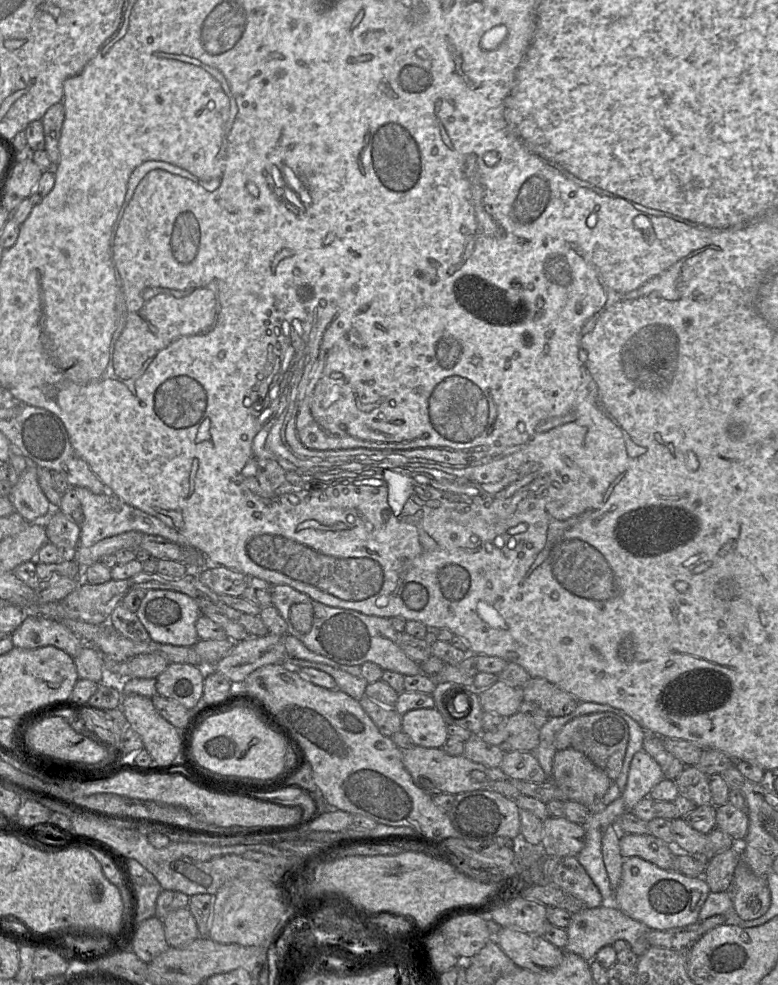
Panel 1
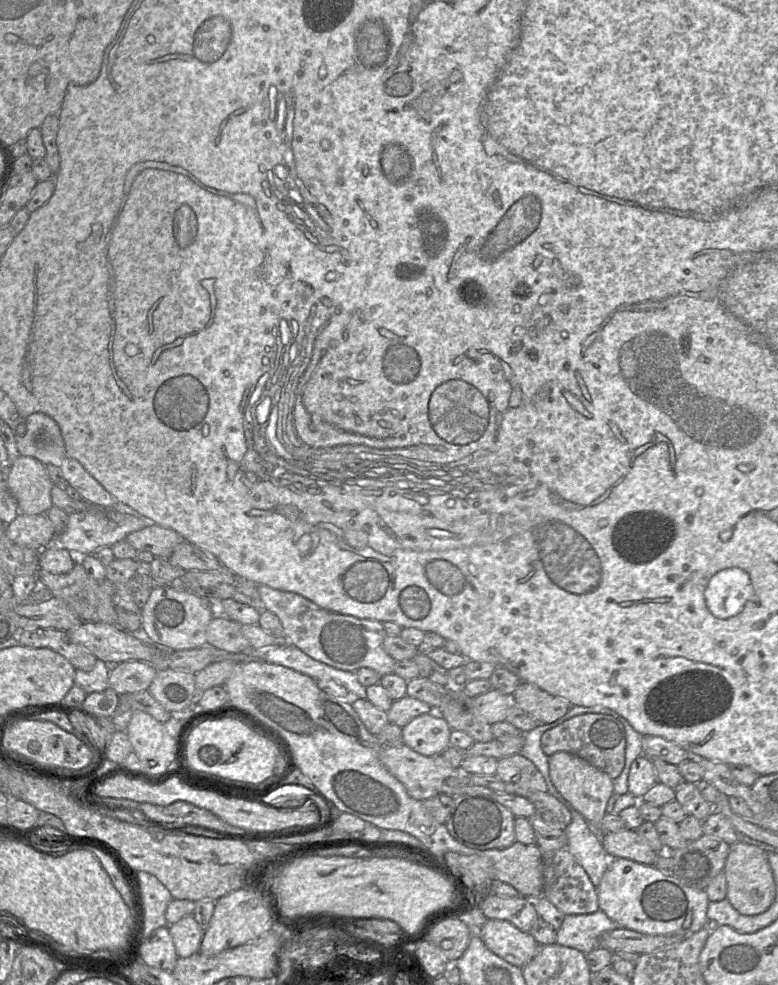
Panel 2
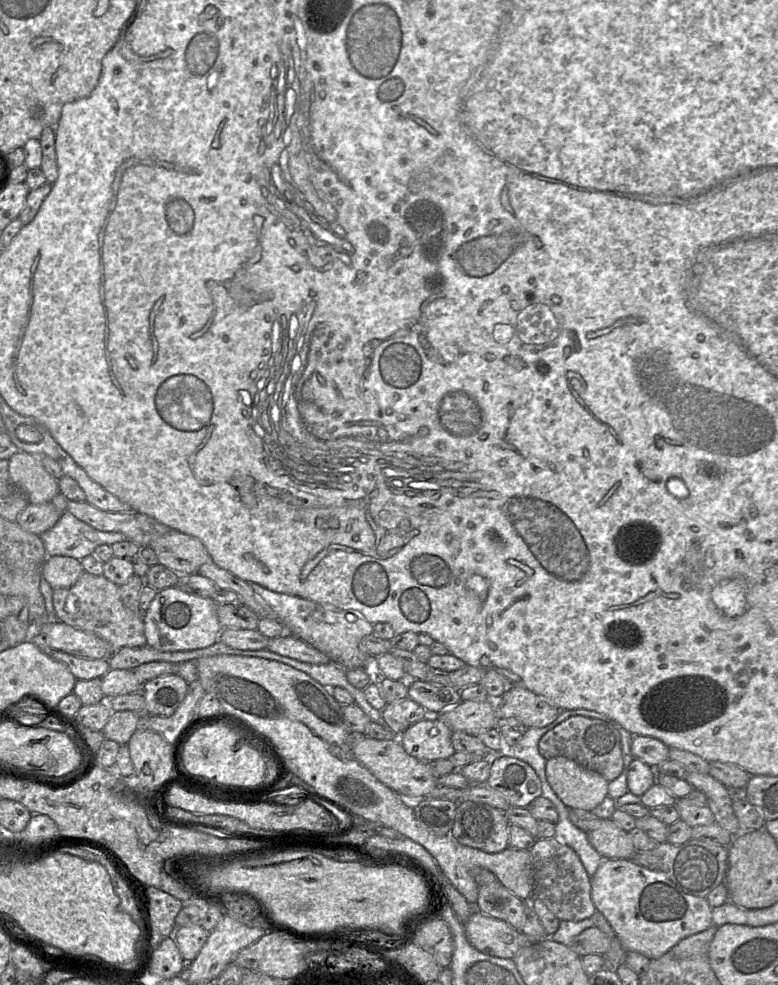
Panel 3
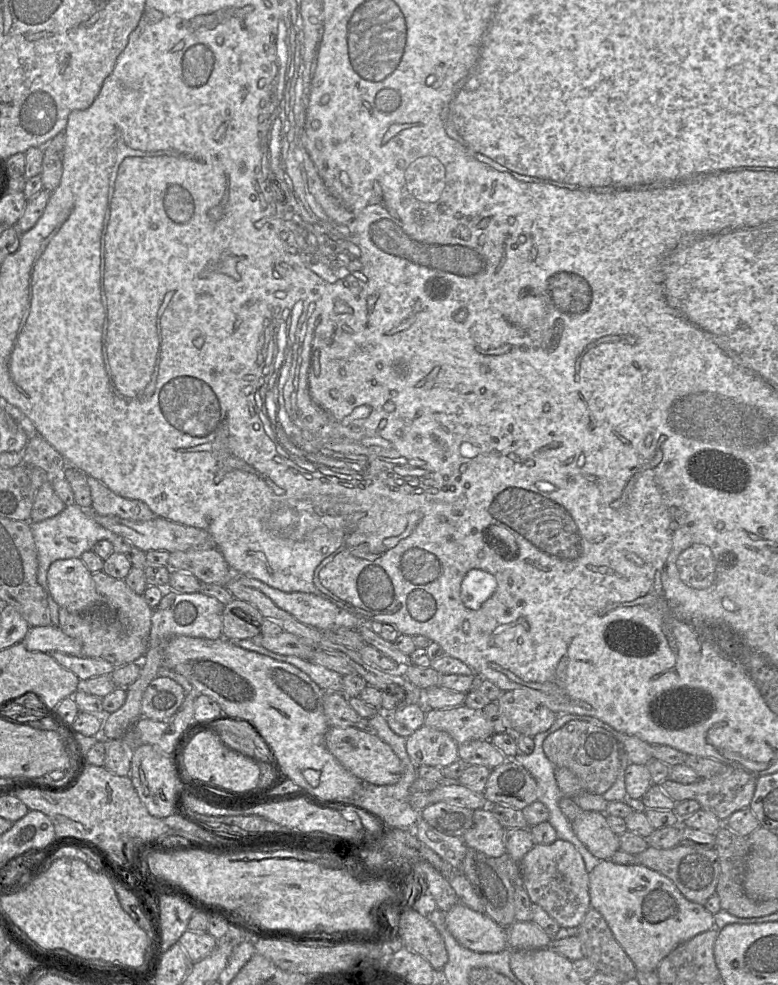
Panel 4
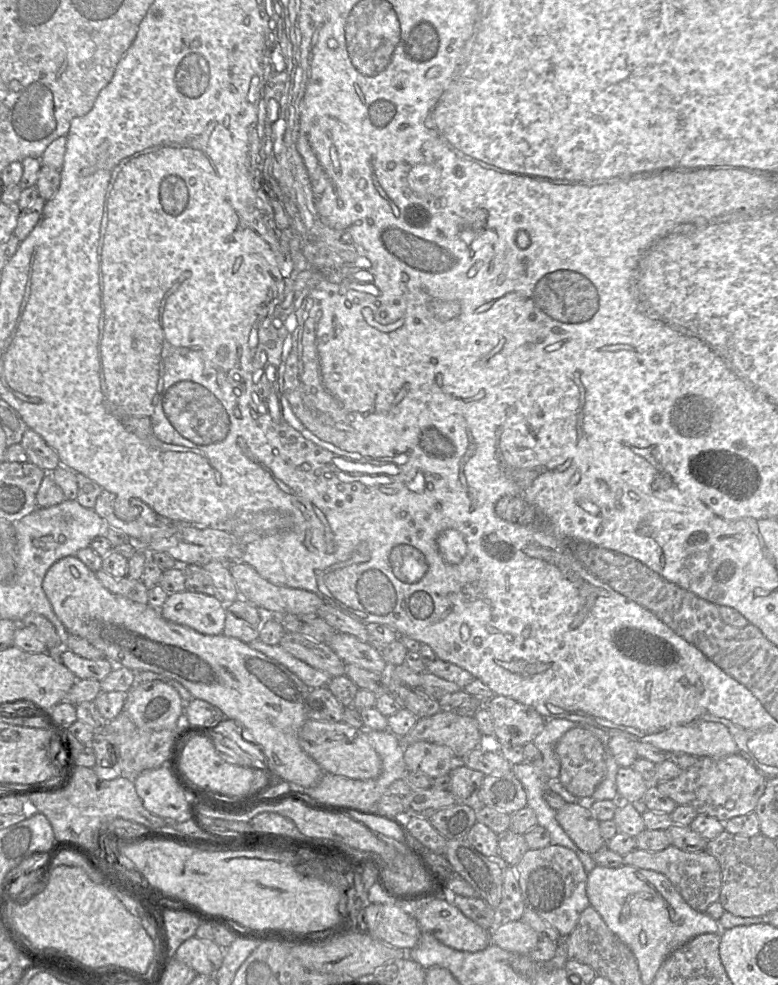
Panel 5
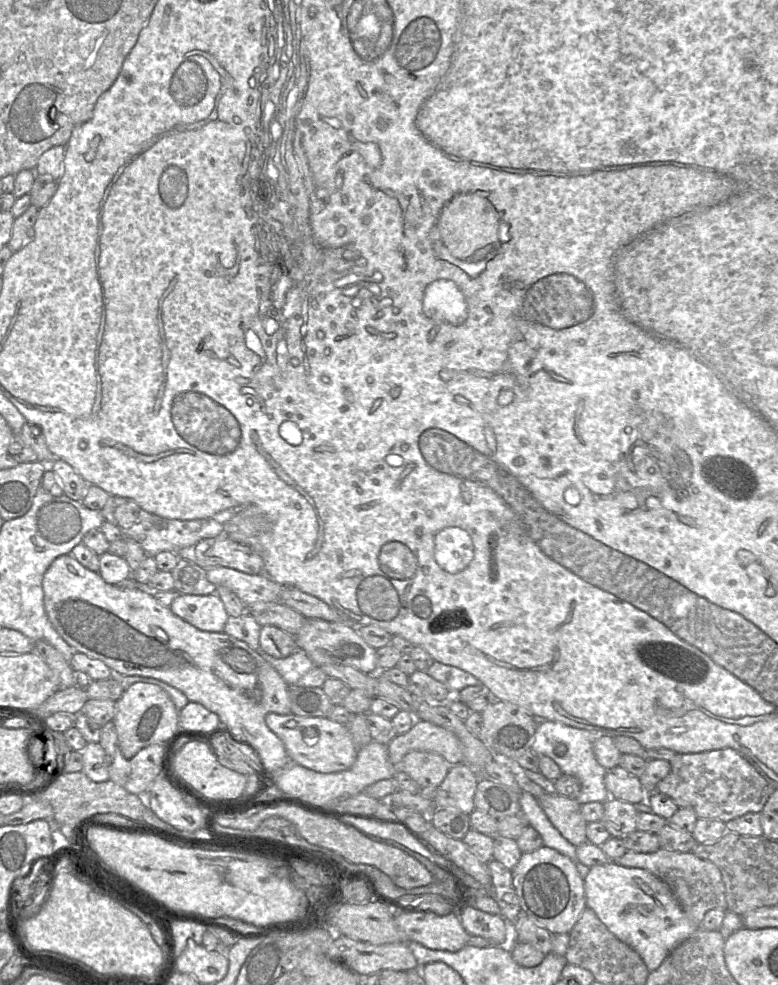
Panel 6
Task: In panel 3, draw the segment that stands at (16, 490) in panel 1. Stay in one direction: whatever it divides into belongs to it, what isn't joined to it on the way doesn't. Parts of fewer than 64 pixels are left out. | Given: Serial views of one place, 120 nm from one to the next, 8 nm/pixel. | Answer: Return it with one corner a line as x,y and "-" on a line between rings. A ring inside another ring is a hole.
18,451
9,459
9,480
26,495
31,504
51,502
59,493
58,480
52,477
33,455
24,451

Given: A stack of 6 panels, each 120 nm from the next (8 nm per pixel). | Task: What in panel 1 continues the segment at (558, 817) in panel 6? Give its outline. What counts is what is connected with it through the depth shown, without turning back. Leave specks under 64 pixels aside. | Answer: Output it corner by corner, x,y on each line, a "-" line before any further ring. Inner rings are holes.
621,834
623,858
640,857
668,871
674,871
675,848
650,834

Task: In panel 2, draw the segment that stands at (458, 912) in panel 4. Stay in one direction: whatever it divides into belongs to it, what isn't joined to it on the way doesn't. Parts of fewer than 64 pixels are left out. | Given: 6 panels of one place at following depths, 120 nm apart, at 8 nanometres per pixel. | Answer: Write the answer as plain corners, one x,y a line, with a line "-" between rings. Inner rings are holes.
487,919
480,929
480,938
494,954
520,968
523,968
534,958
540,947
529,932
521,931
506,920

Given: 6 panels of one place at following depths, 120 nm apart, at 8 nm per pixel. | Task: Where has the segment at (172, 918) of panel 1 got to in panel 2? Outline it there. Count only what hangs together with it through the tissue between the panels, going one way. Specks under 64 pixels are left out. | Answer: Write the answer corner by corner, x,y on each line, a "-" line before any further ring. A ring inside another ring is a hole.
187,915
178,922
169,925
179,958
189,957
200,951
204,932
193,915

